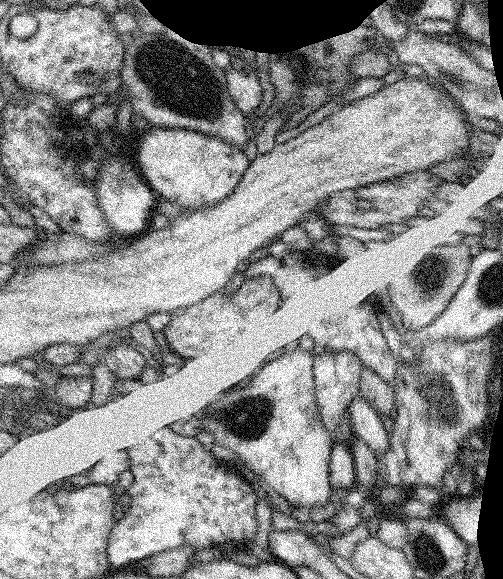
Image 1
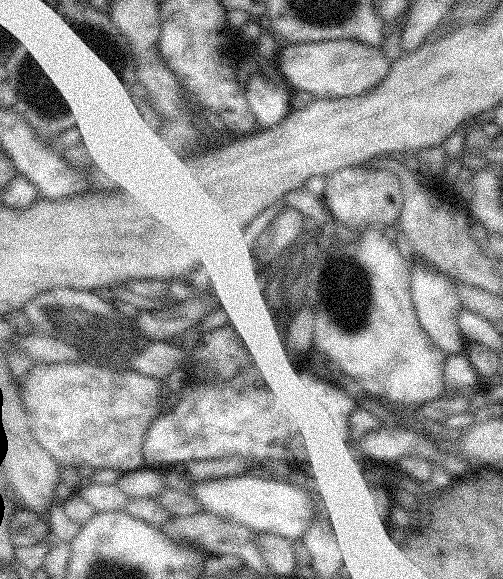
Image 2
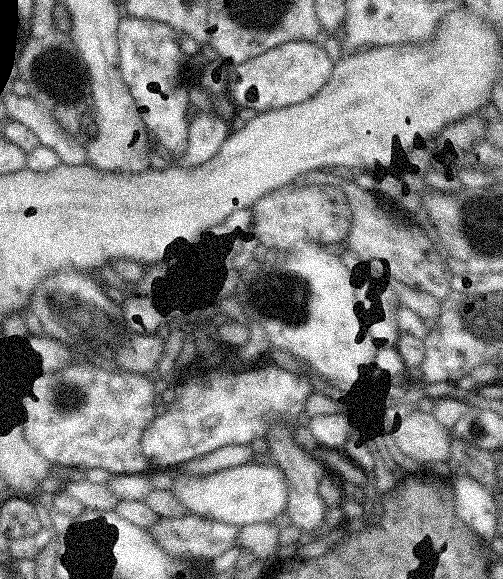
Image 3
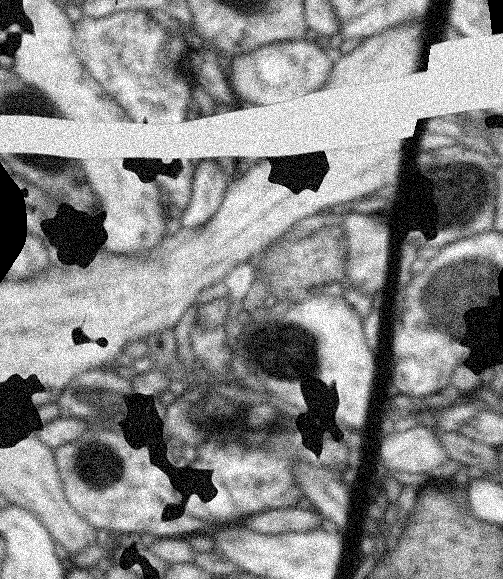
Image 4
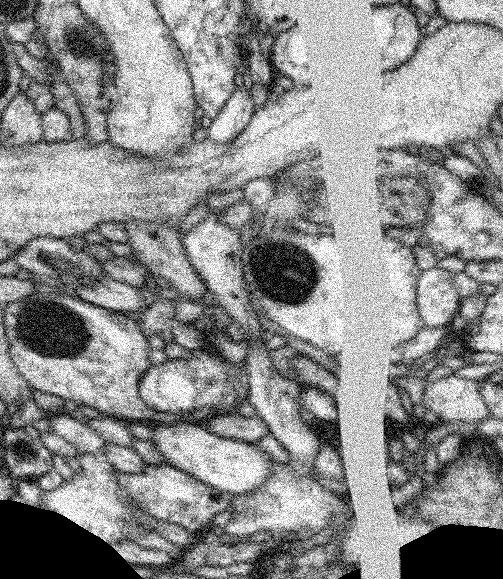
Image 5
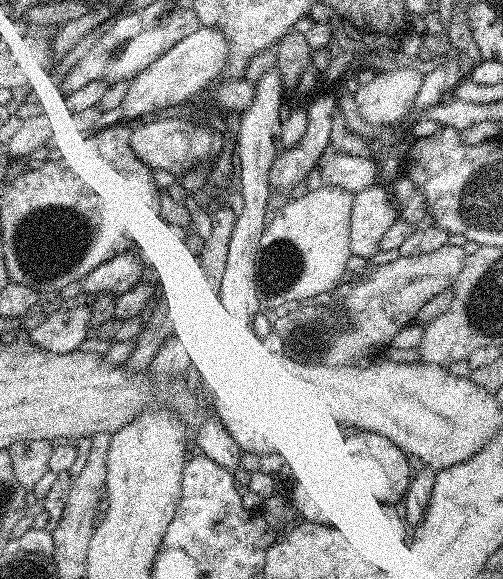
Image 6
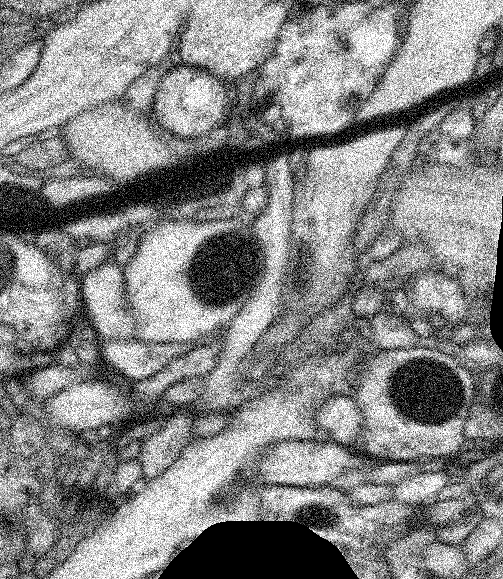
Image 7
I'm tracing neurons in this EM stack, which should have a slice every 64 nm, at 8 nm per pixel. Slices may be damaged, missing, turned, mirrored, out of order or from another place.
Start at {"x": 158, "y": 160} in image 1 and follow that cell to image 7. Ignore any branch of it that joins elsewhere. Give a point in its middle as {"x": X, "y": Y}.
{"x": 182, "y": 100}

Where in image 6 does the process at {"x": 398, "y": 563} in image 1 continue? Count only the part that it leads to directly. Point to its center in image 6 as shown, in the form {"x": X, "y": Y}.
{"x": 388, "y": 97}

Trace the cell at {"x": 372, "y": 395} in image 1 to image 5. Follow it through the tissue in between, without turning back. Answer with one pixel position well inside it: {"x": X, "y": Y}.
{"x": 487, "y": 272}

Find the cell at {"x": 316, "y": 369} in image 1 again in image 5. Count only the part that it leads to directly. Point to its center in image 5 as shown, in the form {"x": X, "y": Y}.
{"x": 437, "y": 302}

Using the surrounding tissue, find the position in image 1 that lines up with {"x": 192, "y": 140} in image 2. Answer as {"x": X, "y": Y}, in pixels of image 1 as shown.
{"x": 36, "y": 250}

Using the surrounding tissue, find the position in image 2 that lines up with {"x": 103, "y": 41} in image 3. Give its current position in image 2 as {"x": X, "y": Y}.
{"x": 139, "y": 17}

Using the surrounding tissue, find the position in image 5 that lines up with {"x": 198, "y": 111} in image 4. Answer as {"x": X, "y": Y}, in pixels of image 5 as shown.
{"x": 240, "y": 72}

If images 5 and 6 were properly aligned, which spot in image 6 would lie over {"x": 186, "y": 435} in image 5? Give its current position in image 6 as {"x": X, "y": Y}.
{"x": 171, "y": 92}

